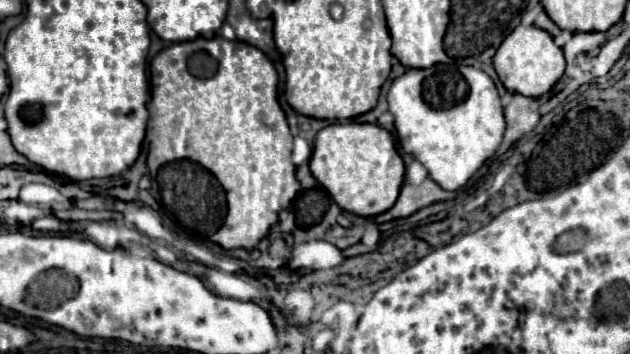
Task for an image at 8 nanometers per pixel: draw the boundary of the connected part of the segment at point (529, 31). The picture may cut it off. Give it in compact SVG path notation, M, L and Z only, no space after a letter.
M517 26L505 42L499 46L495 58L493 58L495 72L503 86L509 92L517 92L521 96L537 98L545 92L549 92L555 82L563 76L565 72L565 58L559 46L555 46L553 38L549 32L537 28L537 26Z

